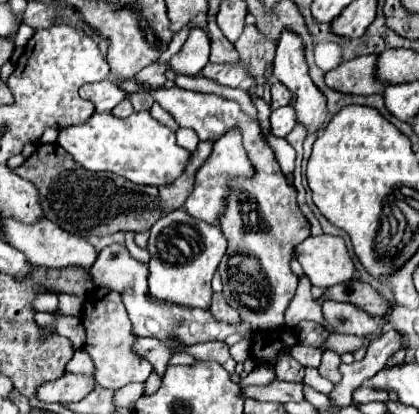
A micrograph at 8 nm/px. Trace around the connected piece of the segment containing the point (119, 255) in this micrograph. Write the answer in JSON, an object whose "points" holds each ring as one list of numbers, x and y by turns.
{"points":[[110,244,106,246,96,262,92,264,92,278,96,288,104,286,110,290,116,290,122,294,124,298,124,306,128,310,128,316,134,324,134,330,138,336,152,336,152,338,160,338,160,340,168,340,168,338,178,338,184,344,196,344,196,342,208,342,208,340,224,340,226,336,234,334,234,332,248,332,250,328,246,326,246,322,242,322,240,326,228,326,224,322,216,322,212,318,212,314,208,310,200,310,200,308,162,308,158,304,152,304,148,300,148,266,136,262,126,246,122,244]]}

